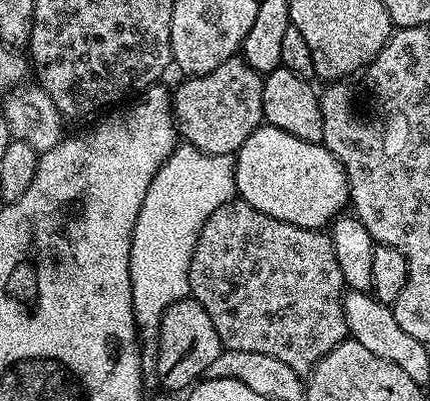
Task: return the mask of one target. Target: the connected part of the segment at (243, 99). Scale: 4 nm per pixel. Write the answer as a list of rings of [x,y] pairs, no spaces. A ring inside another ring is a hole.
[[[233,57],[222,61],[218,69],[205,75],[194,75],[183,80],[180,88],[175,88],[172,96],[172,117],[176,120],[176,130],[179,138],[185,144],[198,148],[202,153],[211,155],[235,156],[246,137],[254,133],[264,123],[264,110],[262,109],[262,89],[264,88],[264,75],[254,70],[243,57]]]

